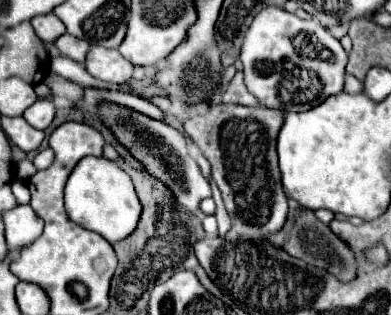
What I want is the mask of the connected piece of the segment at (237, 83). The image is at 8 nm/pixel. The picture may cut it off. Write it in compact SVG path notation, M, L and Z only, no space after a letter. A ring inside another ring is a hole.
M236 72L236 76L232 78L228 90L222 96L222 102L232 102L232 104L242 104L242 106L258 106L258 98L254 98L246 84L244 84L244 72Z

